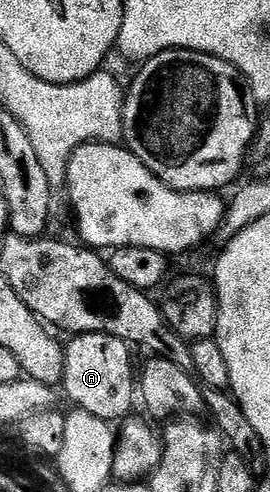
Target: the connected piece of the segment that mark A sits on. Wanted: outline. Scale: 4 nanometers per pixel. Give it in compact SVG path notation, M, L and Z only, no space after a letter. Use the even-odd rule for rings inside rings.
M80 333L71 336L69 341L65 346L66 362L61 383L67 399L81 412L111 423L129 418L134 401L136 405L136 365L134 369L131 346L107 333Z

